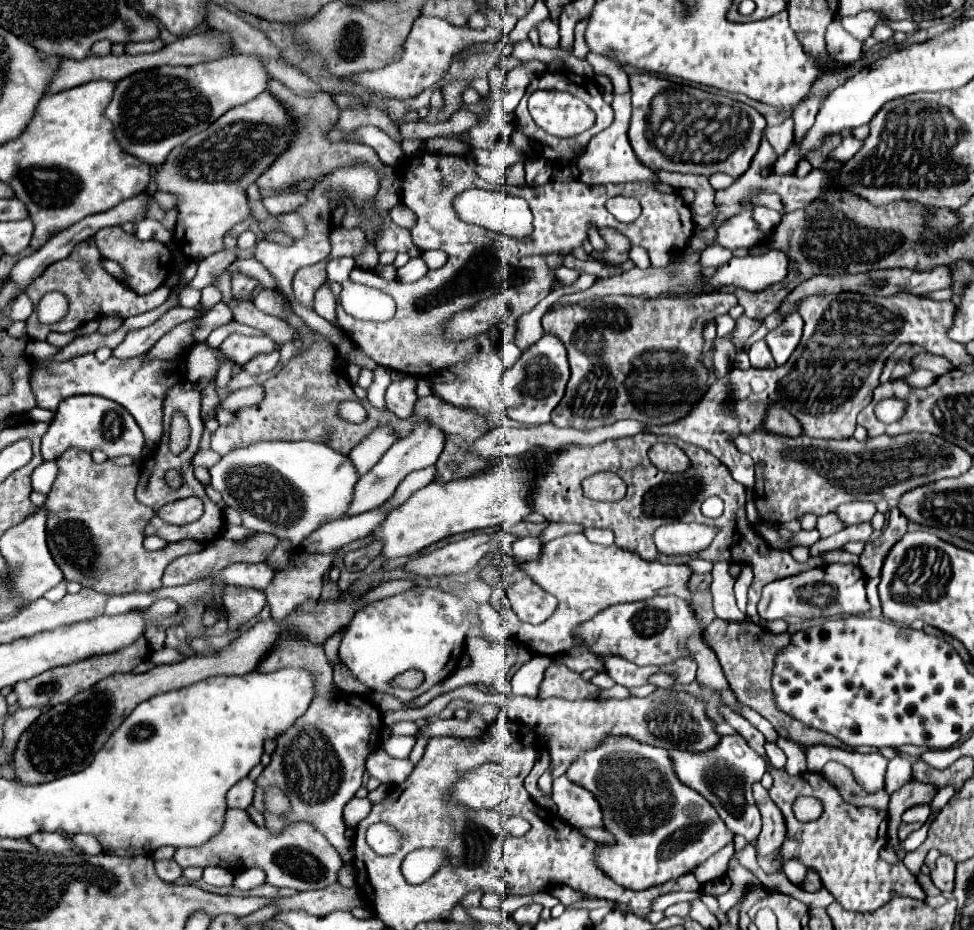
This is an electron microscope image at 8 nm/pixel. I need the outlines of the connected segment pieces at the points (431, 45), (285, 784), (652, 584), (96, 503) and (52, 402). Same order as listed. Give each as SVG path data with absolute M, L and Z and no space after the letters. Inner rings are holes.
M420 16L414 20L412 32L404 44L404 52L402 58L398 62L392 62L380 70L372 70L372 72L360 72L350 76L350 80L362 84L364 88L380 94L380 96L388 96L388 98L412 98L418 96L422 90L426 90L428 86L436 84L444 72L448 70L452 56L462 52L466 46L472 44L482 44L482 42L498 42L500 40L500 32L494 26L486 26L482 30L474 30L470 26L452 26L442 18L426 18Z
M282 640L274 652L270 652L262 664L260 672L274 672L286 666L302 668L312 672L316 682L316 698L312 700L308 712L296 720L296 724L284 732L276 740L276 752L272 754L272 762L264 768L260 778L256 780L254 792L254 808L264 814L266 828L274 834L282 832L290 822L308 822L318 832L322 832L328 842L336 848L344 862L354 860L354 846L346 840L346 824L342 818L342 808L354 798L356 790L362 786L362 774L366 770L366 756L376 750L380 742L382 714L370 706L364 698L336 698L330 700L332 668L324 656L322 646L312 646L302 640ZM276 784L280 786L292 802L292 812L288 816L274 816L264 808L264 788Z
M566 534L562 538L544 544L542 558L536 562L524 562L522 570L526 570L528 576L536 584L540 584L546 592L558 598L556 612L546 622L532 626L520 622L512 612L506 614L506 608L496 608L496 610L502 614L506 628L512 632L512 636L518 642L526 644L530 650L538 654L548 654L548 656L556 656L560 652L566 652L570 644L578 644L578 636L574 636L578 624L590 620L590 616L596 616L608 606L620 602L638 602L658 594L662 596L672 594L692 602L688 590L688 582L692 576L690 566L648 562L638 558L630 550L618 546L592 544L586 540L584 534Z
M70 448L66 450L58 460L58 476L56 476L56 482L52 486L52 492L48 494L48 500L46 500L46 508L48 508L48 528L46 528L46 534L48 534L48 548L50 548L50 554L52 558L56 560L56 564L60 566L62 574L64 574L64 580L68 582L78 582L82 584L82 588L90 588L90 590L96 590L96 592L102 592L102 594L130 594L130 592L152 592L152 590L158 590L162 586L162 572L164 568L178 556L182 554L192 554L192 552L200 552L204 546L198 544L196 540L184 540L184 542L176 542L176 544L168 544L164 550L158 550L158 552L150 552L144 548L144 532L142 528L146 528L146 524L150 522L150 516L154 516L154 510L152 508L146 508L144 504L140 504L134 496L134 488L138 484L138 468L132 464L132 466L114 466L110 460L106 460L104 464L96 464L92 462L90 454L82 452L82 450L76 450L76 448Z
M84 354L68 362L46 360L42 364L34 364L34 372L30 374L30 386L34 388L38 408L46 408L54 412L60 400L76 394L104 396L108 400L122 404L134 416L136 424L144 432L146 446L150 450L154 450L158 446L158 440L162 438L162 402L166 390L180 382L186 382L186 356L174 358L170 362L160 362L160 360L146 362L144 356L130 358L130 360L118 360L110 356L106 362L98 362L94 354Z

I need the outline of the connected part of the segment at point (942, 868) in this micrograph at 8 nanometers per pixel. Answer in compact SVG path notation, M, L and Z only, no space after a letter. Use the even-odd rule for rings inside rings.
M940 856L938 864L930 872L934 886L940 888L942 892L952 892L954 890L954 876L956 876L956 862L950 856Z

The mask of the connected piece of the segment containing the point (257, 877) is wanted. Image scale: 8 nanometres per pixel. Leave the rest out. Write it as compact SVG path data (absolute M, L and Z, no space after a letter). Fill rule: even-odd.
M248 868L234 880L234 886L240 890L252 890L264 882L266 882L266 874L262 872L262 868Z

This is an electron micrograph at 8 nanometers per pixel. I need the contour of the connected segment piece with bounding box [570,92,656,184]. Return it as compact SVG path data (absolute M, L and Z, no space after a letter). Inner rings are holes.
M630 92L626 94L616 94L614 102L612 102L612 110L614 110L614 122L610 128L602 130L600 134L596 134L590 144L586 146L586 150L572 162L570 170L572 174L584 182L584 184L608 184L608 182L638 182L638 180L656 180L656 174L646 168L636 156L634 150L630 146L630 140L626 136L626 130L630 126L630 116L632 116L632 108L630 108Z

